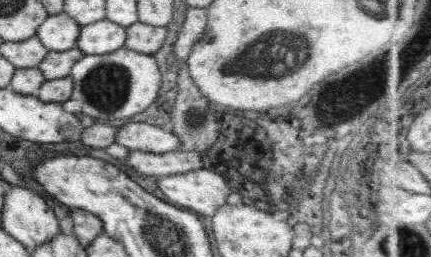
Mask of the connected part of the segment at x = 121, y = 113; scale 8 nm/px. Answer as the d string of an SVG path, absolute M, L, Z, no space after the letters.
M126 47L102 55L85 55L72 66L69 76L72 78L73 94L71 99L82 101L82 113L90 115L101 123L112 119L124 119L142 113L158 97L161 88L161 73L158 64L151 55L138 53Z

